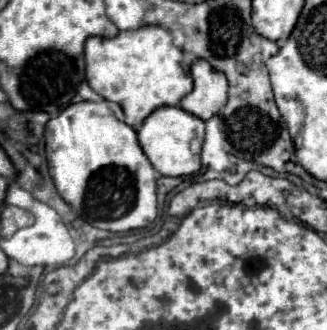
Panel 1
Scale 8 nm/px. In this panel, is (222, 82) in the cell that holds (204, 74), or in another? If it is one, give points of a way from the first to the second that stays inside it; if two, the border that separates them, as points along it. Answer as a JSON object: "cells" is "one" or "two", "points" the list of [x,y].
{"cells":"one","points":[[215,86]]}

